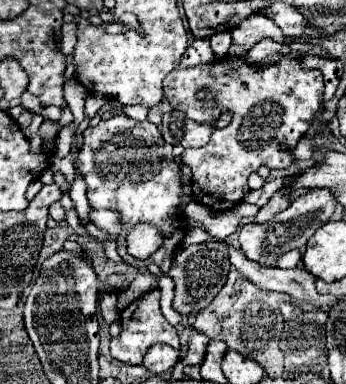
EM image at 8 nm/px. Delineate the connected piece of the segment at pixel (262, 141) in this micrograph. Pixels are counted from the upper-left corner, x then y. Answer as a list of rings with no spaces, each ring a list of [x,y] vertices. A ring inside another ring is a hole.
[[[226,55],[222,59],[216,59],[208,65],[196,65],[190,69],[176,67],[166,79],[164,79],[164,91],[166,99],[174,109],[184,111],[190,119],[196,123],[208,123],[212,127],[210,141],[200,149],[186,149],[182,153],[182,161],[192,169],[192,195],[198,203],[216,209],[216,211],[228,211],[240,203],[240,199],[249,193],[248,175],[256,171],[260,165],[266,167],[282,167],[288,169],[294,163],[292,149],[296,147],[298,139],[310,129],[324,93],[324,79],[320,69],[306,69],[302,65],[302,57],[294,55],[282,55],[278,63],[272,63],[268,67],[252,65],[244,57],[232,57]],[[202,87],[212,89],[212,99],[196,99],[196,91]],[[228,109],[232,113],[232,123],[224,129],[216,127],[218,115]]]

